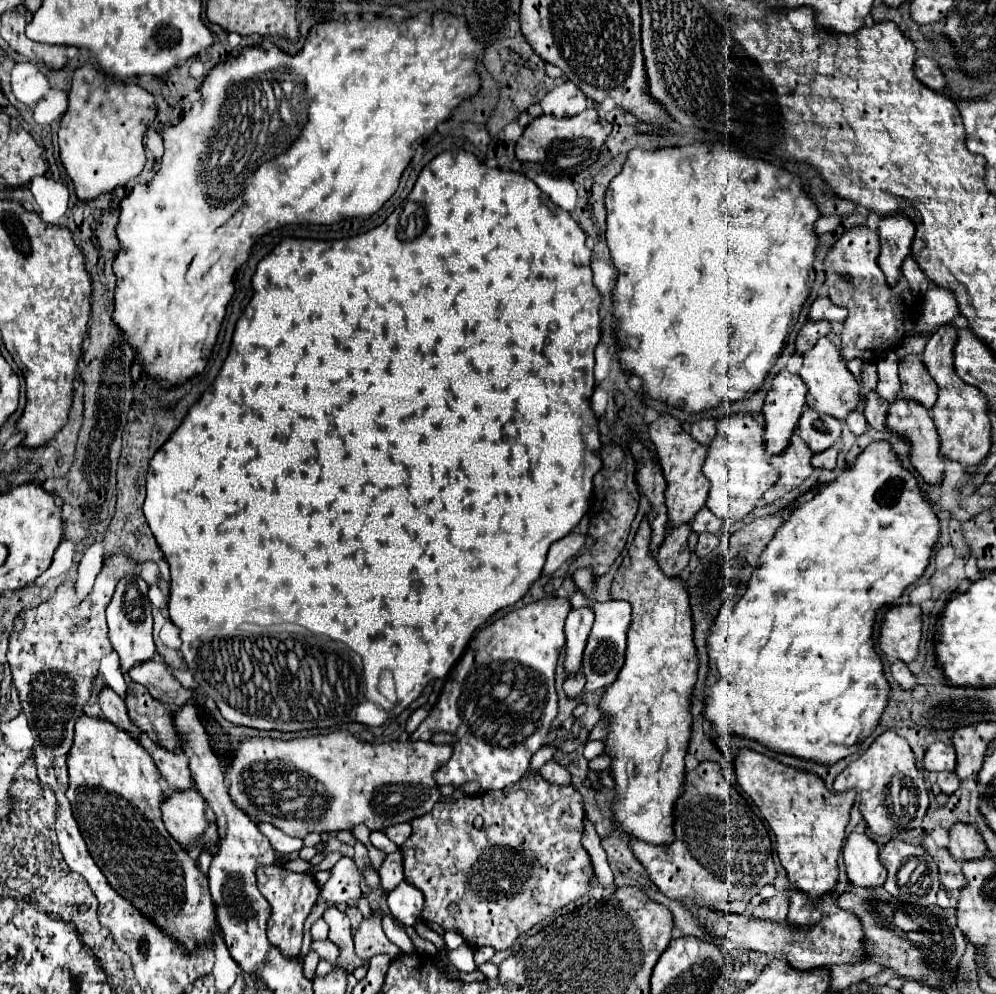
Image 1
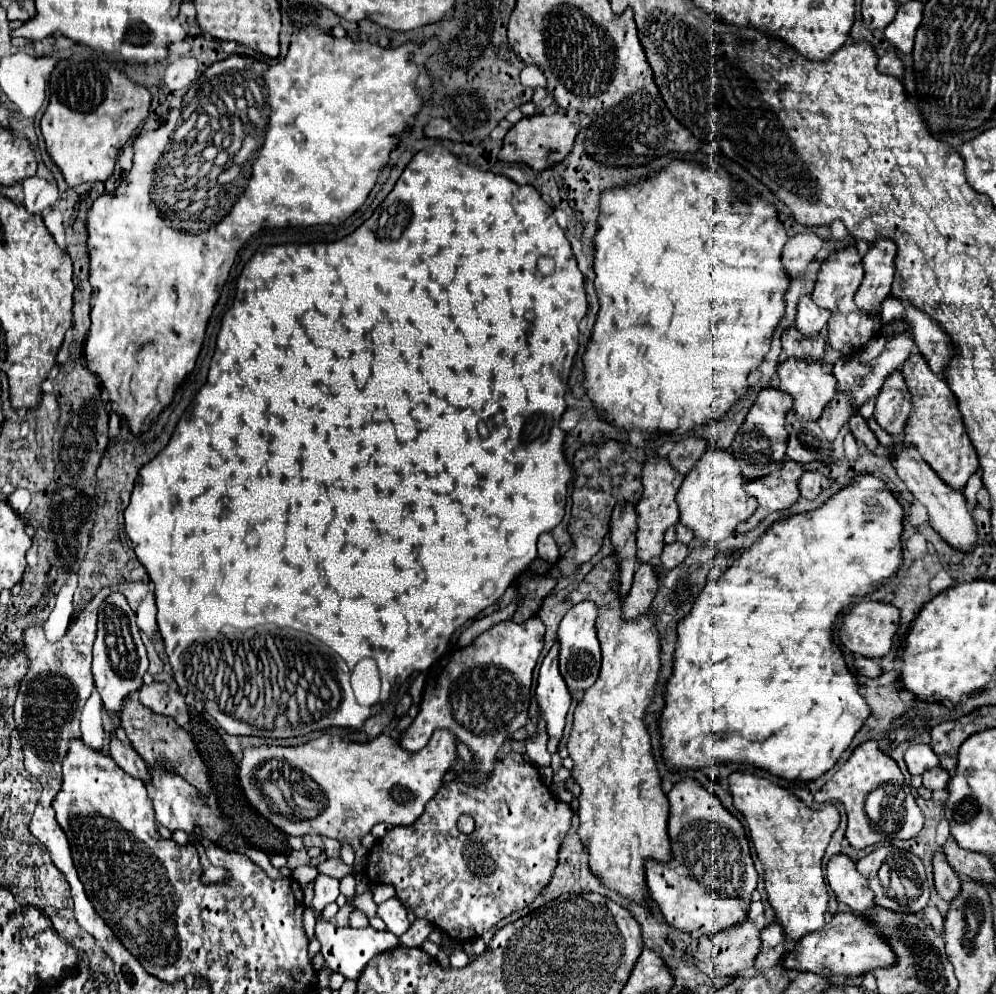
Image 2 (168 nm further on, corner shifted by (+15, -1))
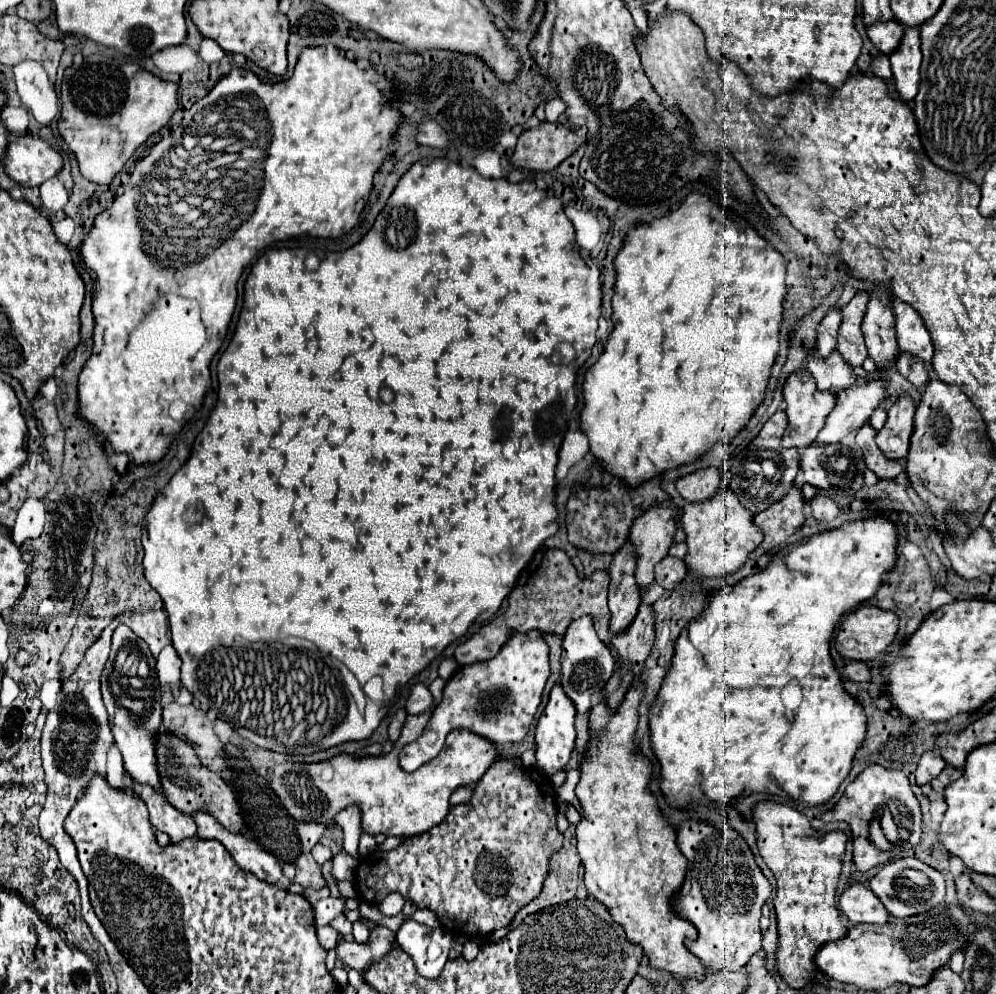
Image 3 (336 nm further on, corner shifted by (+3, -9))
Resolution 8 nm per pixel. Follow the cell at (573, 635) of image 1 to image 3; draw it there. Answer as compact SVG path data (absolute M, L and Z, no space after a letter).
M555 683L555 687L551 689L551 695L549 695L549 703L545 707L545 711L541 713L539 717L539 723L537 723L537 729L535 729L535 741L537 741L537 767L547 773L549 777L557 771L561 771L573 749L575 749L575 705L573 701L565 695L561 683Z

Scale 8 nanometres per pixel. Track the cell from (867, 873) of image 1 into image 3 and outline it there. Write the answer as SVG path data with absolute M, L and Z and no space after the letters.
M851 883L839 897L839 907L851 923L875 923L885 925L889 919L887 909L879 897L863 883Z

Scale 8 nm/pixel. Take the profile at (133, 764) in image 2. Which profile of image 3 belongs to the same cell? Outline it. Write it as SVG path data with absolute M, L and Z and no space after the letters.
M133 781L133 791L147 803L151 825L155 829L165 831L171 837L171 843L181 843L181 841L195 835L197 827L195 827L195 821L191 819L191 815L181 813L179 809L175 809L163 797L163 793L155 791L149 785L141 785L137 781Z

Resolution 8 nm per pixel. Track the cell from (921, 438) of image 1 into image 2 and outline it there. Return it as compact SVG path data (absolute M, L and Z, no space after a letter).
M913 447L907 449L907 451L895 453L891 463L893 463L897 475L901 477L901 481L913 493L913 497L927 507L929 525L943 537L943 541L953 545L957 551L963 551L963 553L973 551L975 545L977 545L977 525L975 525L975 521L973 521L973 517L969 513L969 507L967 507L967 501L965 501L963 493L951 489L949 485L945 485L937 477L937 473L933 473L933 469L929 469L929 465L925 465L921 455Z

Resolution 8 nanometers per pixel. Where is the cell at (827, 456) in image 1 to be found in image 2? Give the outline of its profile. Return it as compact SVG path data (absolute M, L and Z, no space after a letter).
M811 471L803 473L799 489L801 489L801 497L813 501L821 491L821 475L819 473L811 473Z

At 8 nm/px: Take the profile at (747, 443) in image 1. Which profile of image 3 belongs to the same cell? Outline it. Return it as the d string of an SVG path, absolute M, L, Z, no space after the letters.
M723 485L719 491L701 503L685 503L681 515L683 531L687 533L689 553L685 557L687 567L695 575L703 577L729 577L733 575L749 557L753 549L763 541L763 531L755 525L749 509L741 505L737 493Z

